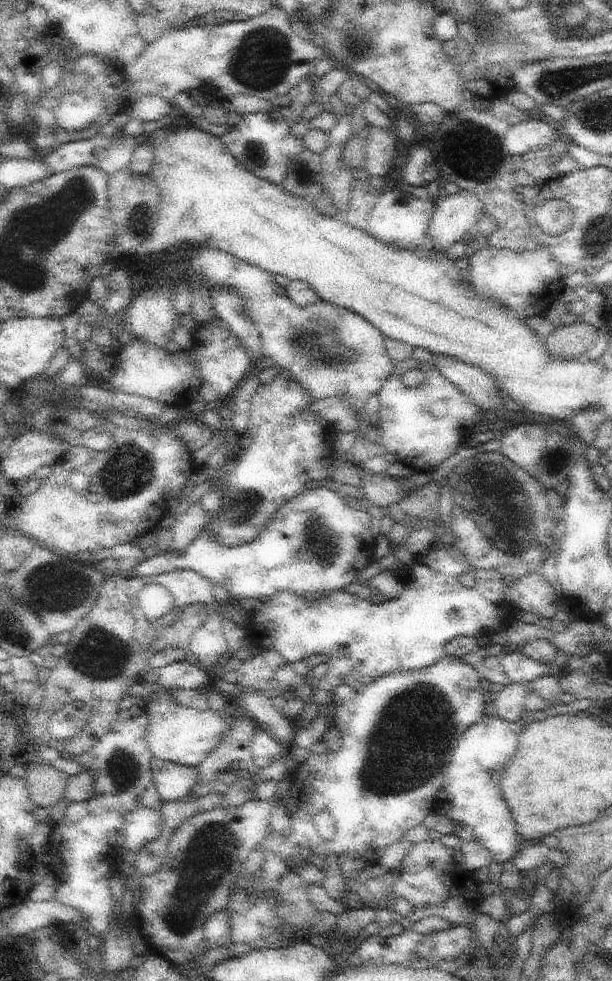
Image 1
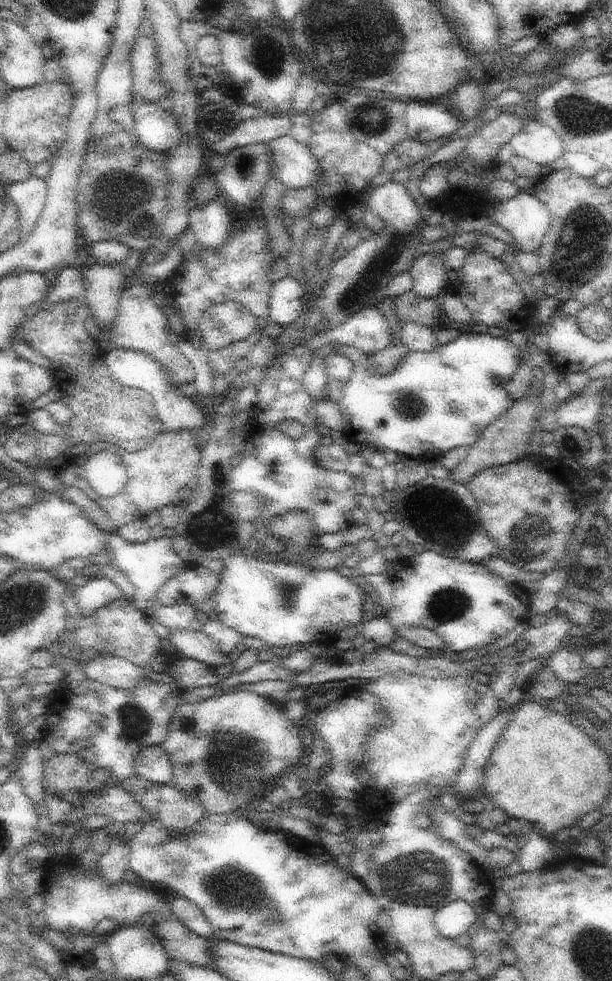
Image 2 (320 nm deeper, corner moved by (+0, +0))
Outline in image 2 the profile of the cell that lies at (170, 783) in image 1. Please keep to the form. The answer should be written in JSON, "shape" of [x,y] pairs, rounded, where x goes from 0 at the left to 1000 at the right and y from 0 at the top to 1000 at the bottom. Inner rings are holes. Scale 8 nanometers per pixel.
{"shape":[[[265,759],[234,762],[221,773],[221,789],[243,796],[273,800],[281,798],[283,783]]]}

